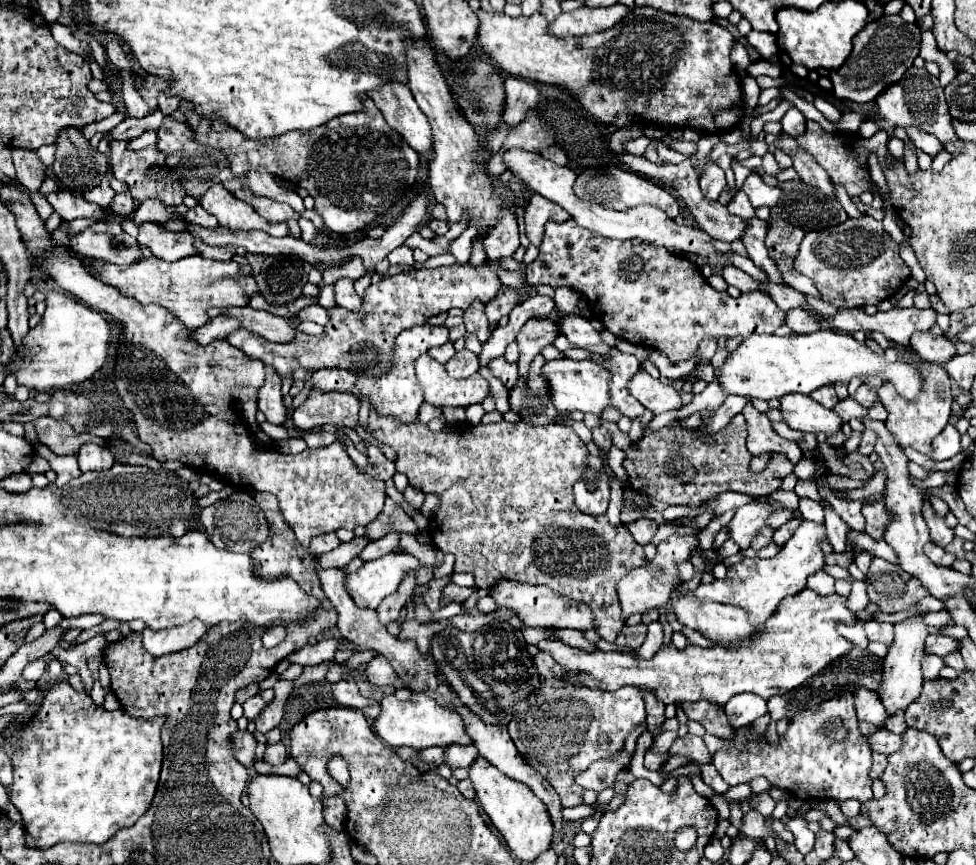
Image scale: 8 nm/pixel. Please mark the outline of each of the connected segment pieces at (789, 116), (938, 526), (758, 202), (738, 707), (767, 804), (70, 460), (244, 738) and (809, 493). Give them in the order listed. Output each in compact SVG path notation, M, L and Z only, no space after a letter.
M790 107L790 109L784 113L780 125L782 125L782 131L784 131L786 135L794 135L794 137L796 137L796 135L802 135L802 133L804 133L804 129L806 129L806 119L804 119L804 115L802 115L796 107Z
M926 503L926 509L922 509L922 511L924 511L924 519L926 519L928 527L930 527L930 539L932 539L932 543L936 543L938 547L946 547L954 539L952 529L944 523L942 517L938 517L932 511L930 503Z
M750 173L748 179L744 181L742 191L750 197L752 207L776 207L780 203L782 191L778 187L768 187L758 173Z
M740 693L734 695L726 705L724 705L726 717L732 723L734 729L750 725L754 719L762 717L768 713L766 701L754 693Z
M768 793L752 794L750 800L750 805L754 807L762 816L764 816L764 818L772 816L776 802Z
M38 445L38 453L44 457L44 459L48 459L48 463L50 463L50 467L56 471L56 487L64 487L70 479L74 479L74 477L78 477L82 471L78 469L78 463L76 463L76 455L64 455L64 457L58 457L58 455L54 455L54 453L50 453L50 449L46 449L44 445Z
M238 731L234 733L234 747L236 747L236 757L242 765L252 769L254 765L254 749L256 749L256 739L252 737L250 731Z
M800 480L794 489L799 498L807 497L819 503L823 498L818 492L817 483L815 480Z

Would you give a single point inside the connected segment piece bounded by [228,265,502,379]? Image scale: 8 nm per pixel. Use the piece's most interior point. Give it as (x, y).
(363, 343)

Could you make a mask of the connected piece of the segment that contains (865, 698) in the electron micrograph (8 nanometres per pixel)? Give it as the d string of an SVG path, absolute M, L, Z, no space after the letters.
M858 689L854 693L856 699L856 707L858 707L858 719L860 721L868 721L872 725L876 725L878 729L886 727L886 709L882 705L882 701L878 699L876 693L868 691L868 689Z

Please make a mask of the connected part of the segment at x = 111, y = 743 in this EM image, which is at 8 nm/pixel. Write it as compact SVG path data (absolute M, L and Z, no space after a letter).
M70 683L54 685L40 709L38 719L22 727L20 749L12 755L14 783L10 801L26 821L26 841L30 847L48 849L56 843L106 843L116 831L132 827L150 807L160 779L162 765L162 729L164 717L136 719L124 709L106 711L90 695L78 693Z

